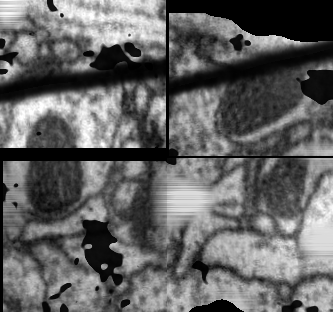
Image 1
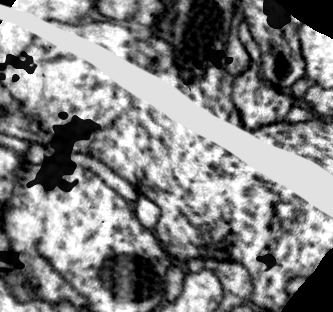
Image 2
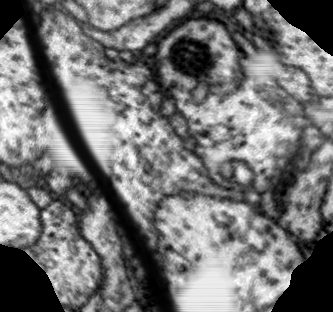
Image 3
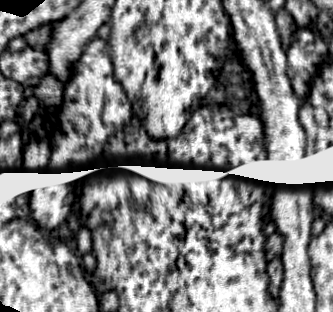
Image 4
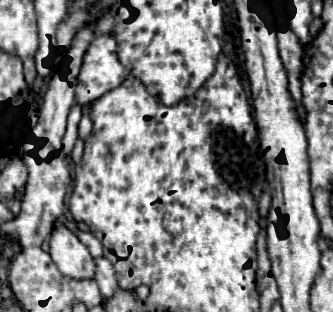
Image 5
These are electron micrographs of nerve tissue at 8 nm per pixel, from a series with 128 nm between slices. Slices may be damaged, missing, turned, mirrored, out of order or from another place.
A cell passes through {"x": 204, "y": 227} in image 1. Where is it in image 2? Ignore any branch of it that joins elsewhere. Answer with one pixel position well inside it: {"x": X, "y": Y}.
{"x": 298, "y": 113}

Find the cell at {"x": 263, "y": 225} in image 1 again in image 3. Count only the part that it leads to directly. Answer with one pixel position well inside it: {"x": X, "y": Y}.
{"x": 41, "y": 199}

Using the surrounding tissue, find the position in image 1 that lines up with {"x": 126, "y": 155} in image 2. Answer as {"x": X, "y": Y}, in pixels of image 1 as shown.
{"x": 151, "y": 98}

